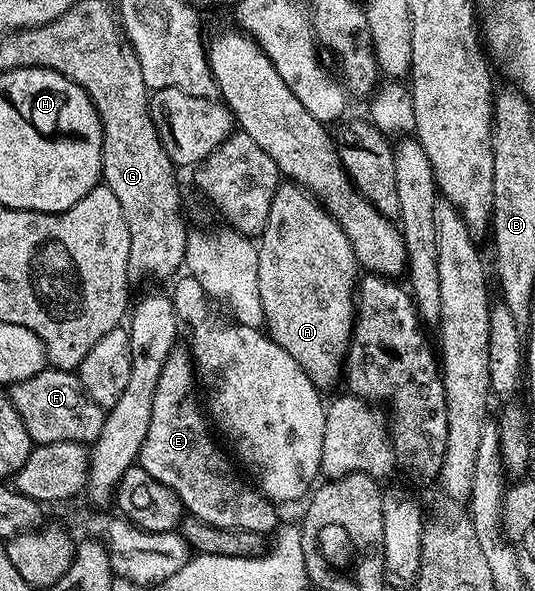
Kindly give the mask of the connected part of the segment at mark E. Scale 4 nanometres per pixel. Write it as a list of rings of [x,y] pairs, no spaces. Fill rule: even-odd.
[[[172,349],[170,356],[166,356],[166,364],[162,364],[162,376],[158,376],[158,388],[154,388],[154,408],[150,408],[150,426],[146,431],[146,438],[142,440],[138,464],[147,474],[154,476],[158,484],[166,484],[166,488],[174,491],[191,517],[206,524],[214,524],[218,528],[271,535],[278,526],[277,507],[272,499],[264,497],[255,485],[247,486],[232,475],[232,466],[228,463],[227,456],[216,447],[216,442],[212,439],[213,431],[210,429],[209,419],[202,413],[201,403],[200,406],[196,403],[198,378],[194,373],[191,353],[187,349],[180,349]]]

